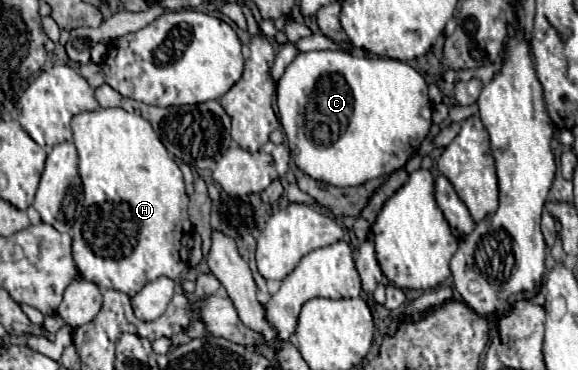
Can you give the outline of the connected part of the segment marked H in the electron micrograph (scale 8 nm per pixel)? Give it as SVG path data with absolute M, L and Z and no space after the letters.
M99 109L99 111L91 111L91 113L79 113L73 117L71 121L73 127L73 139L75 139L75 147L79 151L79 175L83 181L83 213L81 219L83 223L75 223L73 225L73 259L75 259L75 267L79 271L79 275L83 279L89 279L91 283L95 283L99 289L115 289L121 291L129 297L137 295L137 291L141 291L141 287L145 287L147 283L159 279L159 277L169 277L169 279L179 279L181 273L187 269L187 253L183 249L183 235L191 233L191 221L189 221L189 213L187 213L187 205L189 205L189 197L185 193L185 185L183 185L183 173L177 167L177 163L169 157L167 149L163 147L163 143L159 141L157 133L153 131L151 123L145 121L141 115L137 113L127 113L125 109Z

